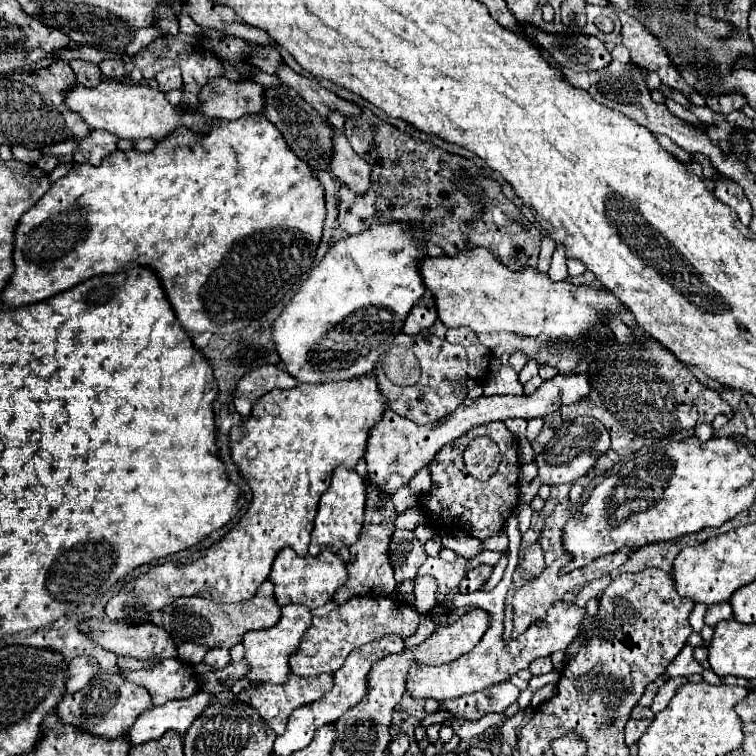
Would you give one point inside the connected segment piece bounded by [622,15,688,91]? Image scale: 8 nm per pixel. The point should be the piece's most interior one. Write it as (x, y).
(645, 53)

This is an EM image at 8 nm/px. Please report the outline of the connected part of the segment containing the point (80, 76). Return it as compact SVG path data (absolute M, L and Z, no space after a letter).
M72 61L70 67L76 73L76 79L80 81L80 85L84 87L96 87L102 81L100 75L100 67L94 63L84 63L84 61Z

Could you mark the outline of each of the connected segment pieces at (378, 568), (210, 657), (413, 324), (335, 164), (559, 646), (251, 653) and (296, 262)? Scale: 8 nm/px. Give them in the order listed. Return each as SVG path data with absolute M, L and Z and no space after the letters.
M360 459L356 465L356 471L364 477L366 483L366 521L360 533L360 539L350 545L350 561L346 563L348 569L348 581L336 591L334 601L344 603L354 595L366 595L370 591L374 593L392 593L396 589L396 579L394 579L394 571L388 559L388 545L394 533L394 521L398 517L396 507L392 503L392 495L380 491L378 487L374 487L368 479L368 471L366 471L366 461Z
M210 649L206 653L204 663L208 663L212 669L224 669L230 663L230 651L228 649Z
M426 291L426 295L420 299L420 303L416 303L416 307L412 307L412 311L408 313L408 319L404 321L402 333L418 335L420 331L432 327L436 319L438 317L436 317L436 307L434 307L432 293Z
M336 131L336 159L332 159L330 171L356 195L364 195L370 187L370 165L350 147L340 131Z
M560 601L556 607L548 609L548 615L532 627L524 635L512 641L504 641L502 647L492 645L492 633L484 633L484 637L478 641L478 645L462 655L460 659L444 665L444 667L424 667L424 665L412 665L412 671L408 671L406 677L406 693L412 699L436 699L436 701L448 701L448 699L458 699L462 695L470 695L476 691L484 691L486 687L492 687L496 683L508 681L512 675L516 675L520 669L528 669L528 665L538 659L538 657L548 657L554 651L564 651L572 639L580 631L580 623L586 615L584 607L576 607L574 603L564 603Z
M284 605L282 607L282 619L276 623L276 627L270 627L270 631L250 631L244 635L244 659L250 663L248 679L264 681L264 683L284 683L290 675L290 655L298 649L304 633L310 629L312 613L308 607L300 605Z
M246 115L236 121L224 121L218 119L216 127L212 127L210 135L206 139L196 139L196 135L188 135L188 131L180 131L180 135L174 135L168 139L168 143L160 143L150 153L140 151L114 151L112 155L104 157L98 167L90 163L76 163L68 171L66 177L58 179L50 185L50 189L44 193L44 197L26 211L14 233L14 273L8 279L8 285L2 291L2 303L10 309L24 307L32 303L46 301L54 297L56 293L62 293L66 289L72 289L74 285L96 277L96 275L114 275L128 269L128 263L136 267L148 267L156 273L160 279L160 285L174 309L174 315L184 327L186 333L236 333L244 327L248 327L252 321L262 319L270 309L274 309L286 295L298 291L300 283L308 277L306 273L312 267L316 247L322 237L322 225L326 217L324 209L324 195L322 195L320 181L308 171L308 165L302 159L296 159L288 147L284 147L284 141L280 139L280 131L272 127L272 123L264 115Z

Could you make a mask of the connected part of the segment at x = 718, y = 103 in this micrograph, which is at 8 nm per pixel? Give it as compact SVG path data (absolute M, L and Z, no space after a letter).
M720 95L720 97L708 97L706 105L716 113L732 113L736 109L742 109L746 105L746 99L742 95Z

